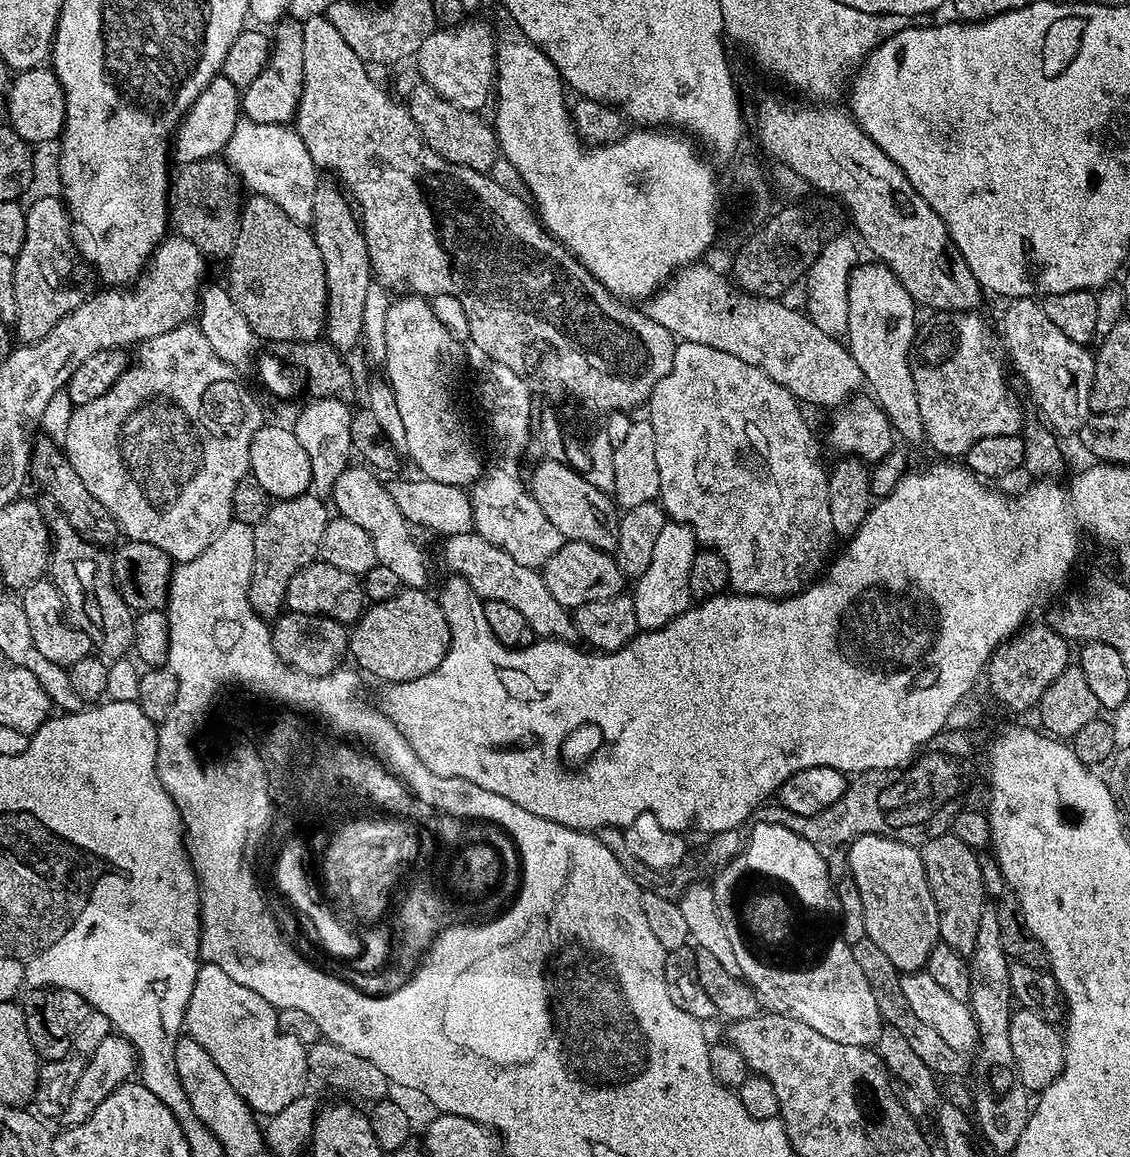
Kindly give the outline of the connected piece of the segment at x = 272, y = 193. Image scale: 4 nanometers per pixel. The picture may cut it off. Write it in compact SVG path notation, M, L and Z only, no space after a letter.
M247 118L236 122L236 129L226 149L226 160L235 175L248 186L248 192L270 198L294 222L308 226L314 218L314 194L318 183L318 169L306 150L306 142L296 133L295 127L287 124L259 124Z

